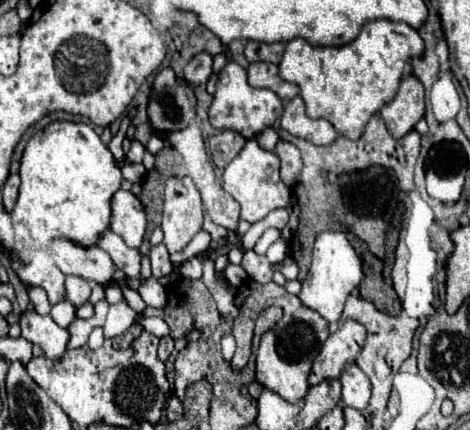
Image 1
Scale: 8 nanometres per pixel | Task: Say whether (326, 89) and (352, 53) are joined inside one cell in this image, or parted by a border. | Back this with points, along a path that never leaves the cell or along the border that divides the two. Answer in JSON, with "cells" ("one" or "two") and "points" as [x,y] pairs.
{"cells":"one","points":[[331,74]]}

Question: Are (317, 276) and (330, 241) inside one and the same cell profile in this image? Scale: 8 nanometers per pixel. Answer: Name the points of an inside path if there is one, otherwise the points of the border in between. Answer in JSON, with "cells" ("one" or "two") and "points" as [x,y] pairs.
{"cells":"one","points":[[326,260]]}

